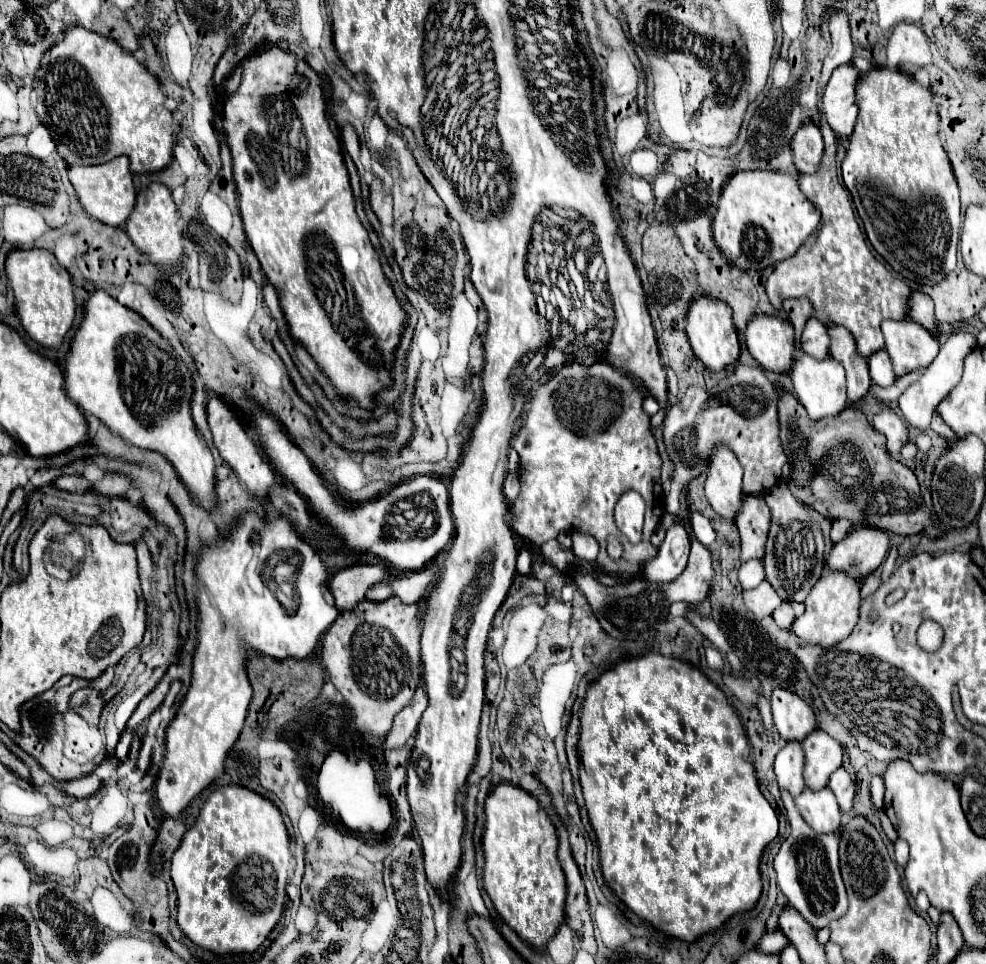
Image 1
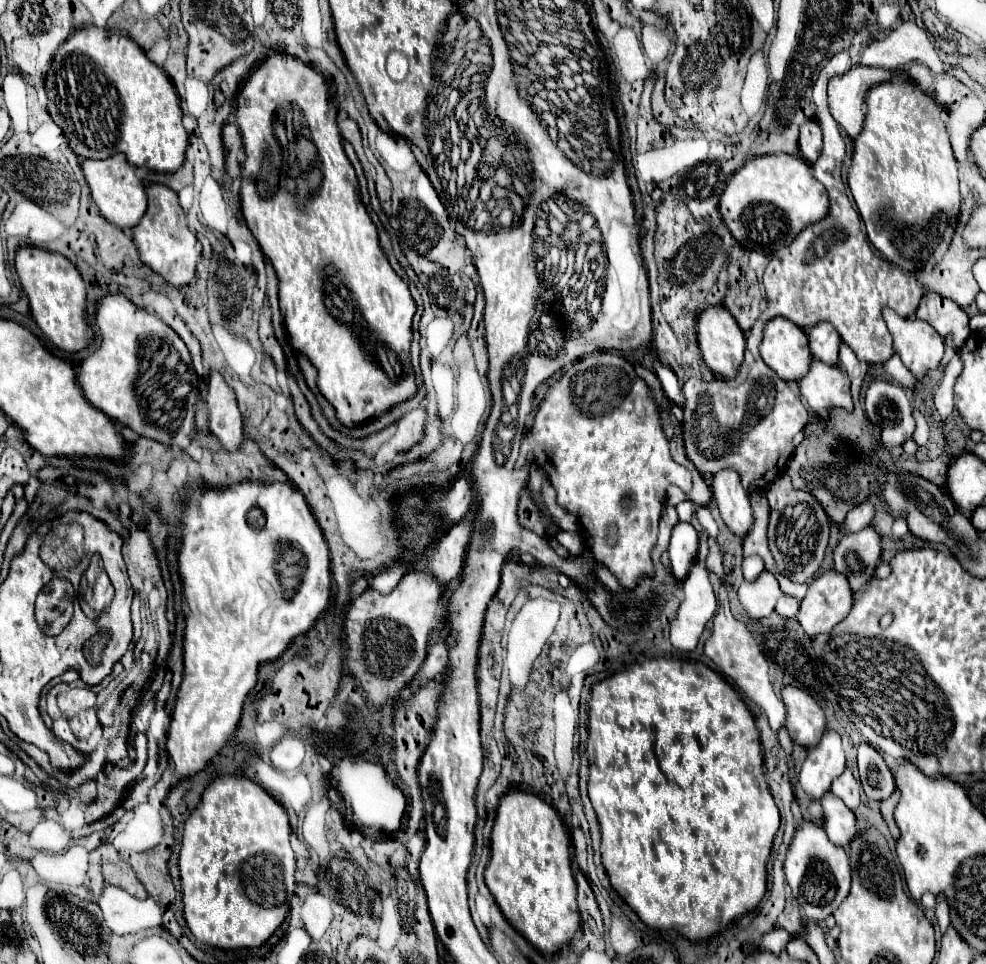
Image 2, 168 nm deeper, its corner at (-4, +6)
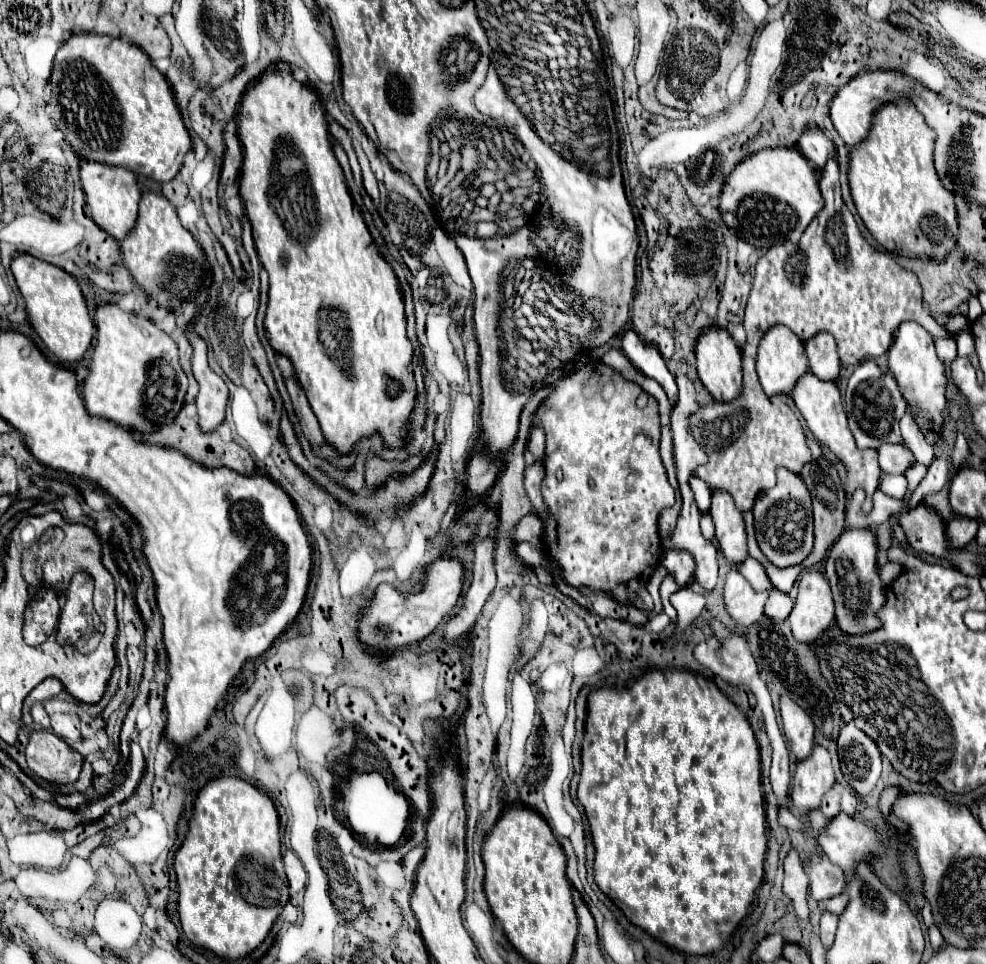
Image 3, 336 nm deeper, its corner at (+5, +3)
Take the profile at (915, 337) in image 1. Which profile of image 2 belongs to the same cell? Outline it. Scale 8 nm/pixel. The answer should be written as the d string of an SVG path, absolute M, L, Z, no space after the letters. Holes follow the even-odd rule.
M884 309L884 319L894 337L896 353L916 379L922 379L928 371L940 367L944 357L944 339L932 325L920 319L902 319L888 309Z

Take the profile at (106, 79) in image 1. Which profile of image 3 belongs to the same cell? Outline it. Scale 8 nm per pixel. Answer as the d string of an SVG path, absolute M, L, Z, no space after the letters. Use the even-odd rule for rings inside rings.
M73 34L59 50L51 72L51 102L47 112L65 134L67 144L85 160L109 166L123 166L135 174L149 176L157 182L175 178L183 164L183 156L191 150L189 132L181 120L173 92L165 76L151 64L149 56L127 38L101 34Z

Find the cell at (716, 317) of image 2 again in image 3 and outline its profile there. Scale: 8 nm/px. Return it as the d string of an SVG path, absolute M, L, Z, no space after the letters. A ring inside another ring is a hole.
M709 326L705 328L695 346L695 356L697 356L697 372L703 382L703 386L711 392L715 400L733 400L741 392L741 352L731 334L727 330L721 330L721 326Z

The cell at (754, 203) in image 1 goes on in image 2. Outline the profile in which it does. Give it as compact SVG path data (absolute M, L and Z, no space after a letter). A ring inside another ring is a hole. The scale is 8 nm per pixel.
M794 155L754 157L730 177L720 197L720 213L730 233L744 249L758 249L762 255L776 253L786 239L792 243L804 227L820 221L828 207L826 187L814 179L810 165Z

